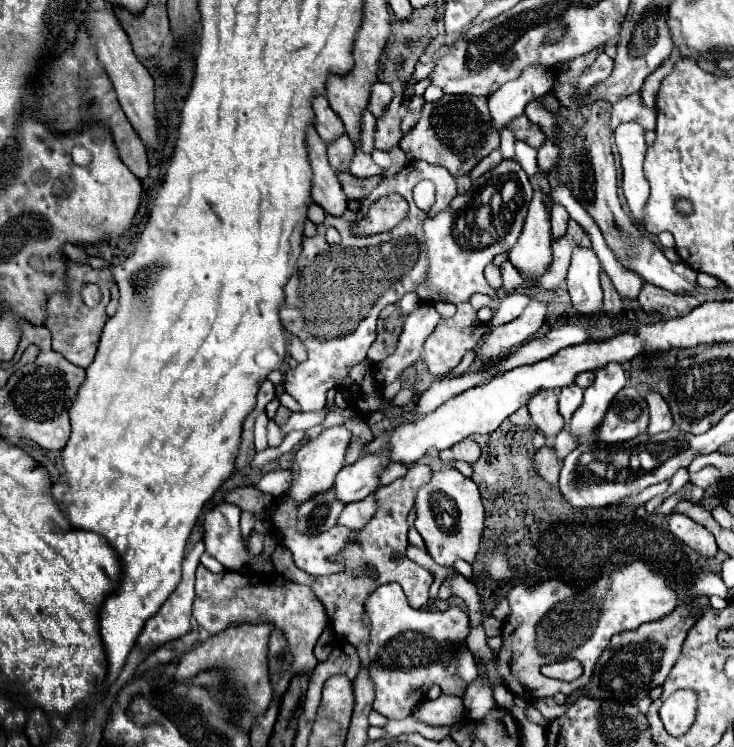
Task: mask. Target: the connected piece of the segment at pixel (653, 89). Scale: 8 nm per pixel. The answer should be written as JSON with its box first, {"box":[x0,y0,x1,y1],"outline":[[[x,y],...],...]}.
{"box":[640,52,680,108],"outline":[[[672,52],[672,58],[668,58],[668,62],[664,62],[656,72],[652,72],[652,74],[646,78],[646,82],[644,82],[642,90],[640,90],[640,94],[642,94],[642,98],[644,98],[644,104],[646,104],[646,106],[654,108],[654,98],[656,98],[658,86],[660,86],[662,78],[672,70],[672,66],[674,66],[674,62],[676,62],[678,58],[680,58],[680,54]]]}

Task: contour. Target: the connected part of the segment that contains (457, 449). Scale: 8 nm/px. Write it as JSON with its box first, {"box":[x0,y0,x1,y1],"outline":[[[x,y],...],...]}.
{"box":[440,438,480,464],"outline":[[[464,438],[464,442],[458,442],[456,446],[440,452],[440,460],[444,460],[446,464],[456,462],[456,460],[464,460],[468,464],[474,464],[474,462],[478,462],[478,458],[480,458],[480,446],[472,438]]]}

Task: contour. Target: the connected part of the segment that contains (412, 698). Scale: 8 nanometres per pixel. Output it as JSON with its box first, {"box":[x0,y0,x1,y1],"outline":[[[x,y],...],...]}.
{"box":[364,584,468,718],"outline":[[[398,584],[380,586],[368,596],[364,608],[370,616],[368,676],[374,684],[376,712],[384,714],[386,718],[410,716],[412,708],[424,698],[424,690],[432,684],[438,684],[444,694],[464,694],[466,686],[454,676],[454,656],[448,666],[444,666],[440,660],[444,652],[454,650],[454,646],[468,636],[468,616],[460,608],[448,608],[446,612],[414,610],[408,606]]]}

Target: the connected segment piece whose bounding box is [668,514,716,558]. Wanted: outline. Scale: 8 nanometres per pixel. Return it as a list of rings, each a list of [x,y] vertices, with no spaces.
[[[670,514],[668,524],[670,524],[670,532],[678,540],[688,544],[694,552],[698,552],[704,558],[716,556],[716,540],[708,528],[704,528],[702,524],[694,522],[692,518],[688,518],[684,514]]]

